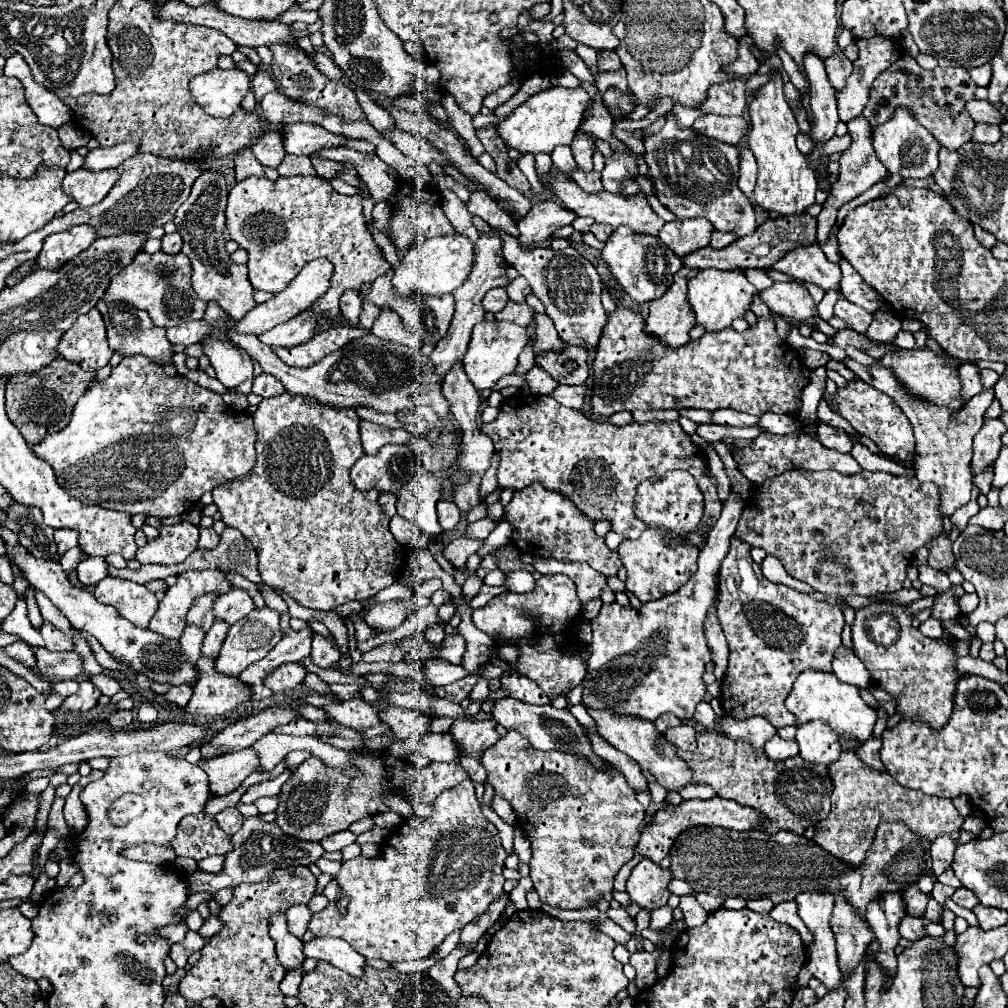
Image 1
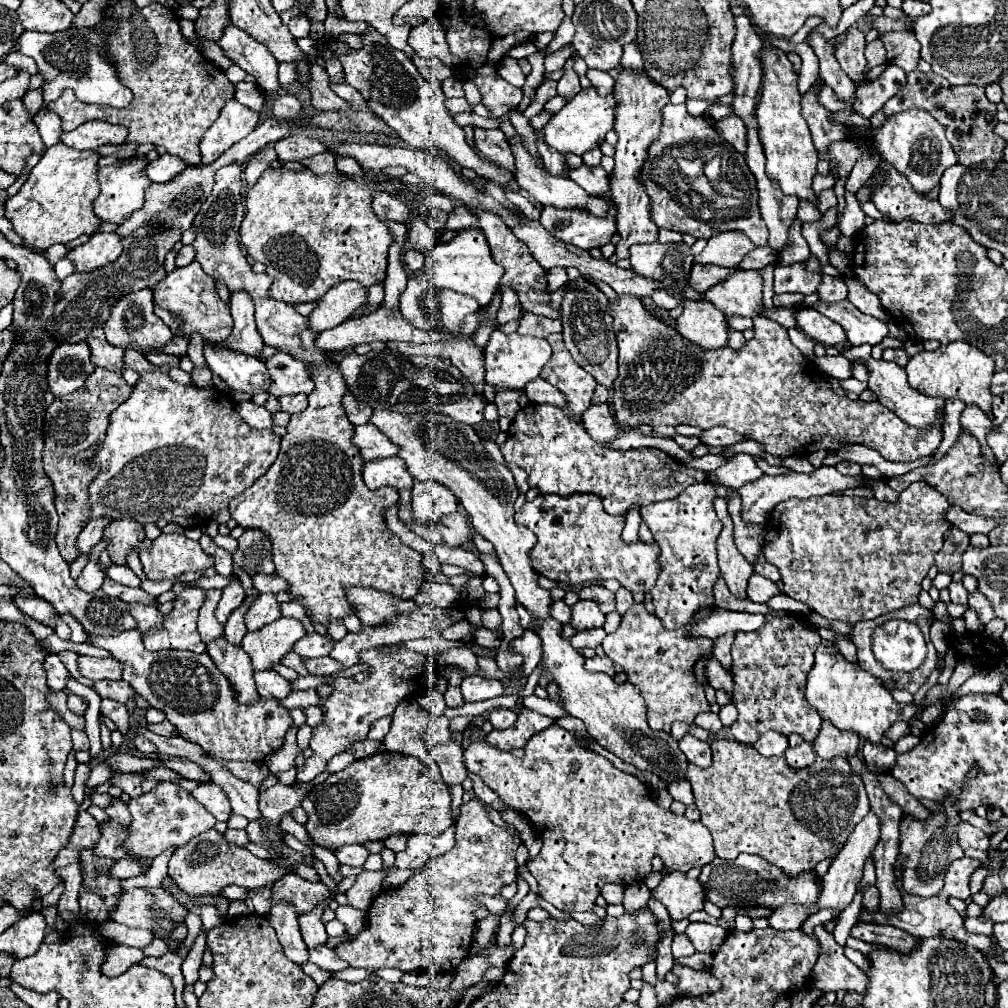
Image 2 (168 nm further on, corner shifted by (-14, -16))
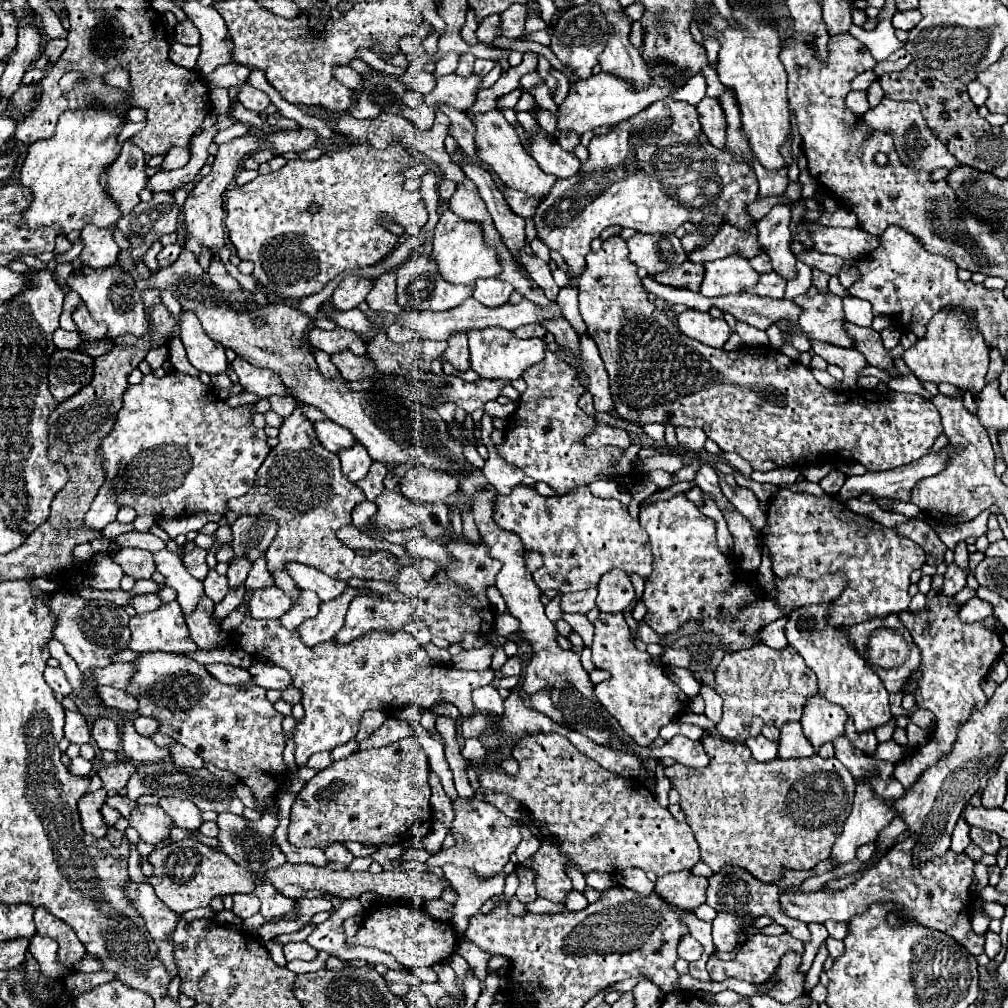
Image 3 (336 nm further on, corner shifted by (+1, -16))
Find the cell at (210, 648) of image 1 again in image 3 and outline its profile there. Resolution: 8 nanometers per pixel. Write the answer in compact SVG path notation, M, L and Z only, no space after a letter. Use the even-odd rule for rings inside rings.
M235 558L235 560L229 564L229 572L227 572L229 588L239 588L239 586L245 582L249 570L251 570L251 562L249 562L247 558Z

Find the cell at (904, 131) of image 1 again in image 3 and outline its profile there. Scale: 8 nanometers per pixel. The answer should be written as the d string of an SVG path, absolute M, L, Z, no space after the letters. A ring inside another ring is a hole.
M881 100L881 104L867 114L863 114L865 124L869 128L877 128L879 132L893 132L893 142L895 142L895 152L899 154L903 164L913 164L913 168L925 168L925 170L935 170L935 168L955 168L959 162L947 152L945 144L929 130L925 118L921 116L919 104L915 102L895 102L895 100Z

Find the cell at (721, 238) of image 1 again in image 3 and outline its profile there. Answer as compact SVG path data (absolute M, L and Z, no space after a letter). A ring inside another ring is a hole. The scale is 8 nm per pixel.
M763 252L763 254L757 254L749 260L749 264L759 272L759 274L765 274L765 272L771 272L771 262L769 262L769 256Z

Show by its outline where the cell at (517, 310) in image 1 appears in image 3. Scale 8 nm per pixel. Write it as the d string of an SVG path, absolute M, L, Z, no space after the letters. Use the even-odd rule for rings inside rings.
M529 324L529 326L521 326L521 328L513 330L513 334L515 334L517 338L533 338L533 336L537 336L537 338L545 340L547 344L551 344L551 342L553 342L553 334L551 334L551 332L547 332L547 330L545 330L541 324Z

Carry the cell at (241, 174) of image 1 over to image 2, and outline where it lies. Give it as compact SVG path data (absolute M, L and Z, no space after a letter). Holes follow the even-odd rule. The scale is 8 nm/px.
M274 146L262 148L260 152L256 152L256 154L250 158L250 162L248 162L246 170L244 170L244 176L246 176L248 186L254 186L254 184L258 182L258 178L260 178L262 172L270 166L272 160L276 160L276 150L274 150Z

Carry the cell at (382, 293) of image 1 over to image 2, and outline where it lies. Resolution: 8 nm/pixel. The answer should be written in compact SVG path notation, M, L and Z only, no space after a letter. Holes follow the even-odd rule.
M428 270L418 274L416 278L410 278L406 290L400 296L400 312L402 316L406 316L410 324L416 324L418 328L440 328L444 332L456 332L464 316L476 312L476 306L480 304L472 296L464 296L448 288L436 288L432 284L432 274Z

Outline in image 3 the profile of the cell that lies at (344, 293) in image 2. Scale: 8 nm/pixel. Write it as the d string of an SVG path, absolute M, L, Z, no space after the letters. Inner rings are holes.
M347 276L335 288L335 292L331 296L331 306L335 310L357 308L357 304L361 304L365 300L365 296L369 294L371 288L373 288L373 282L371 280L359 278L359 276Z

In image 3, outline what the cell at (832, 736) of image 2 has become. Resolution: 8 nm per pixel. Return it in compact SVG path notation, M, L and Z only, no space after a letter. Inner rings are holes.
M813 696L805 704L805 712L801 718L805 738L813 744L815 750L819 750L825 742L833 742L837 736L841 736L845 722L847 716L843 708L829 704L821 696Z

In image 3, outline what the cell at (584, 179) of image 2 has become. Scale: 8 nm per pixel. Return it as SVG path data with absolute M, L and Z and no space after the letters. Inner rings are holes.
M531 134L531 156L537 160L543 172L557 178L569 178L581 170L581 160L575 154L565 152L561 146L553 146L543 134Z

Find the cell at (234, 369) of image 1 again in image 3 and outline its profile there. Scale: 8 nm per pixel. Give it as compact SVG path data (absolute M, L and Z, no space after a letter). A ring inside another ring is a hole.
M183 312L181 316L181 342L187 348L189 362L199 372L205 372L209 376L227 374L229 362L225 348L203 332L199 318L193 312Z

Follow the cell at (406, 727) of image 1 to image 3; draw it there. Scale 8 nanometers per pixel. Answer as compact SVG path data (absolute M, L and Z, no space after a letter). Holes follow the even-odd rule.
M429 772L429 786L431 786L431 806L433 806L433 816L441 822L447 824L447 828L451 826L453 822L453 806L451 806L451 800L449 796L445 794L443 786L441 786L441 780L435 772Z

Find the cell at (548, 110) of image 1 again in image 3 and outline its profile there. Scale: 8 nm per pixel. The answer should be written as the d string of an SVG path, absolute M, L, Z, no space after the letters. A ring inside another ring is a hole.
M655 66L653 72L651 72L653 82L643 92L635 92L631 88L631 84L627 84L625 80L615 78L611 74L605 74L605 72L599 72L599 74L591 76L589 80L573 82L569 94L565 96L563 104L557 110L555 136L559 138L563 132L569 132L569 130L573 130L577 134L583 134L587 130L595 130L597 126L615 126L615 124L635 116L637 112L645 110L649 104L653 104L657 100L663 100L671 90L681 86L681 84L671 82L673 74L675 74L673 68L669 68L669 66Z

